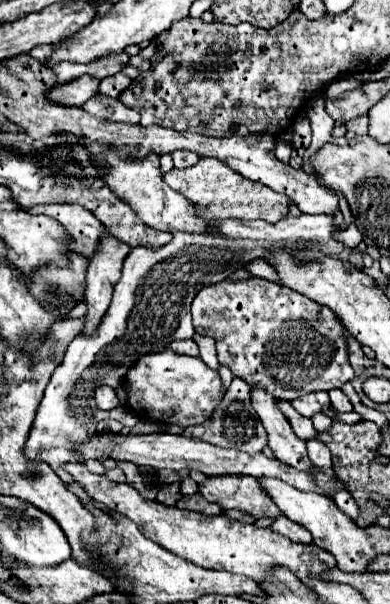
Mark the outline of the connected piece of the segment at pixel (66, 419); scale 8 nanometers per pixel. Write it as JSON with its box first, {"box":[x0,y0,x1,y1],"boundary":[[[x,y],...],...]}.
{"box":[25,214,345,484],"boundary":[[[301,214],[301,216],[285,216],[277,224],[269,224],[265,220],[209,220],[211,230],[203,234],[187,234],[187,232],[173,232],[173,240],[161,248],[149,248],[149,246],[137,246],[135,250],[129,252],[123,264],[123,276],[119,284],[113,290],[113,300],[109,304],[109,310],[105,312],[105,318],[93,330],[91,334],[79,334],[67,348],[63,362],[55,368],[51,382],[47,384],[45,396],[41,400],[41,406],[37,410],[31,434],[25,442],[25,458],[29,462],[47,462],[53,472],[59,474],[59,478],[69,484],[73,478],[63,470],[65,462],[75,462],[73,454],[69,454],[69,442],[85,442],[89,434],[97,432],[97,424],[105,418],[113,418],[121,422],[127,430],[133,428],[139,418],[129,410],[129,408],[119,405],[115,410],[103,411],[95,404],[95,388],[101,384],[101,380],[123,380],[127,370],[145,354],[157,352],[169,346],[173,340],[187,340],[193,336],[193,324],[191,324],[191,300],[195,294],[215,282],[223,282],[229,274],[233,274],[239,268],[245,268],[249,262],[271,260],[271,248],[273,246],[287,246],[293,254],[295,260],[299,262],[311,262],[311,260],[323,260],[325,256],[341,254],[345,244],[335,240],[335,230],[337,222],[329,214]]]}

